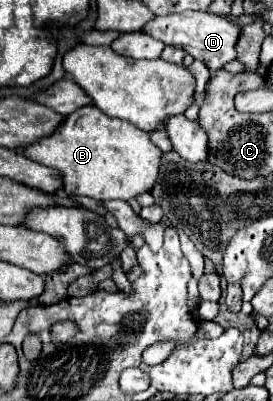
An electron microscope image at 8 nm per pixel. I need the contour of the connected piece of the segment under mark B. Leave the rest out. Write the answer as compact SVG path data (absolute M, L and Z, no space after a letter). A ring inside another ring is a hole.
M85 106L73 114L69 114L63 122L63 126L57 128L57 132L49 138L43 138L41 142L31 144L29 148L21 150L27 158L49 166L49 168L57 168L59 172L63 172L63 180L65 180L65 192L73 194L73 196L89 196L95 200L131 200L139 194L151 192L153 186L157 184L159 178L159 168L161 168L161 158L163 152L151 142L147 132L141 132L139 128L135 128L133 124L125 122L125 120L117 120L117 118L109 118L105 116L97 106Z

